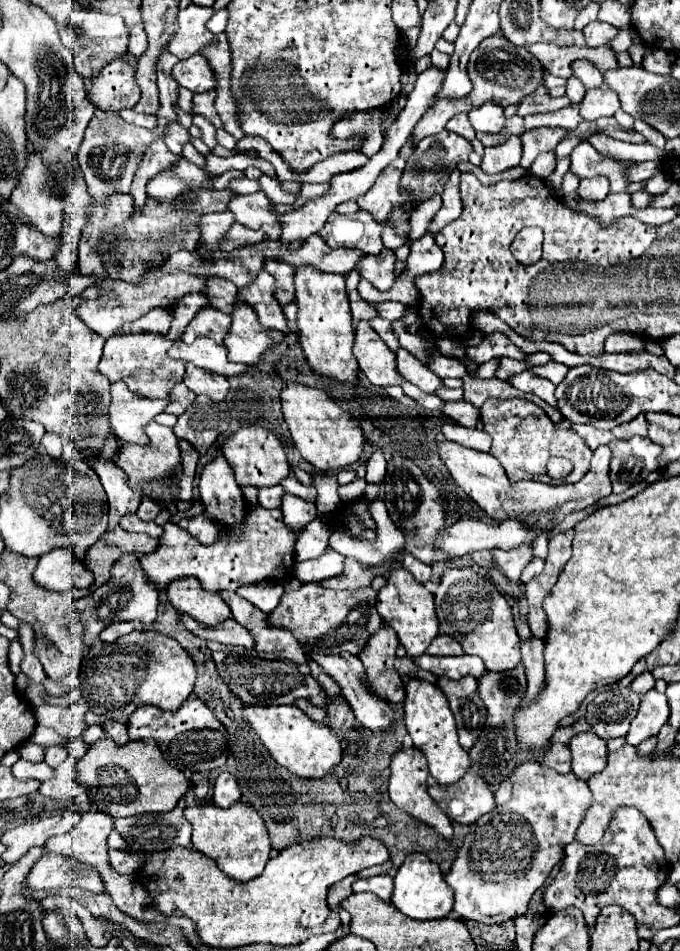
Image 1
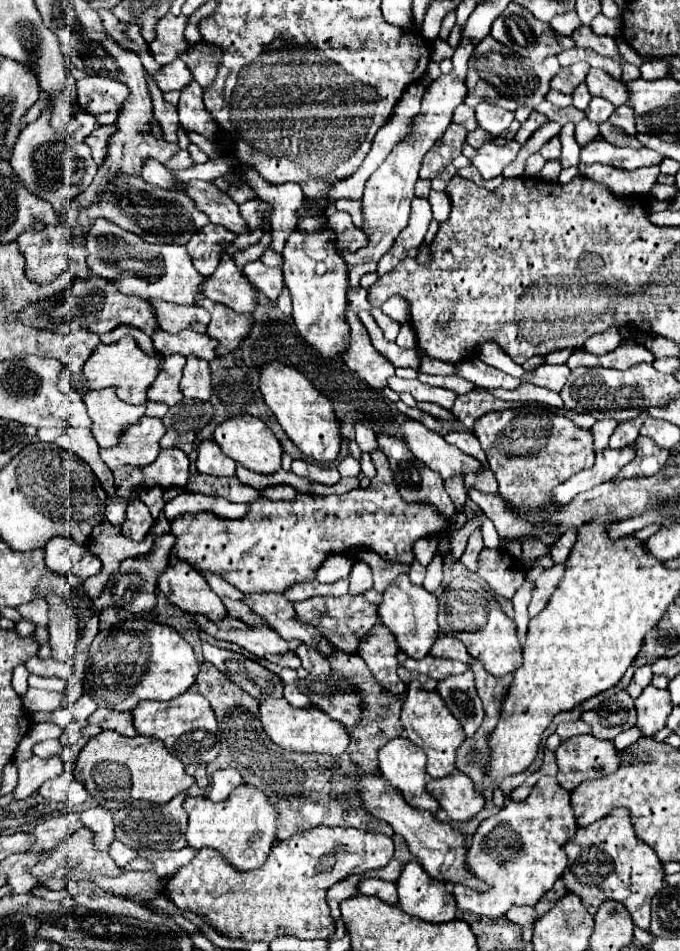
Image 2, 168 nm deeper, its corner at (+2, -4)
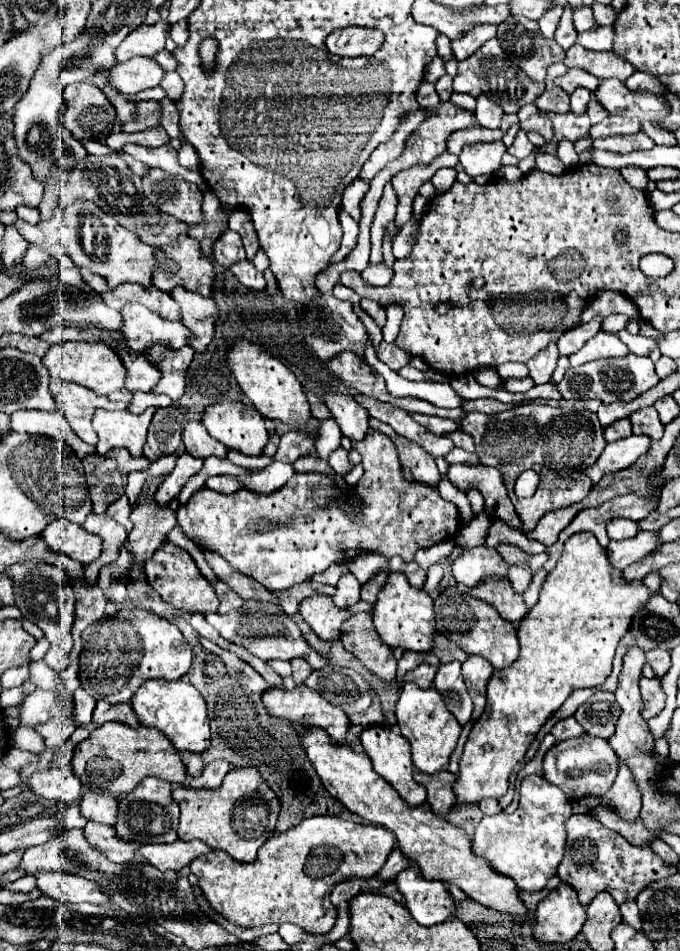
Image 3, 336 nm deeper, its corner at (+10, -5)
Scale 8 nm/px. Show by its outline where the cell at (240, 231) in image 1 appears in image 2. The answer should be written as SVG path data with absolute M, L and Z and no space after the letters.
M206 225L202 231L196 231L192 235L192 239L188 241L186 249L192 257L192 263L194 267L204 275L208 277L210 273L214 273L214 267L218 263L218 255L220 255L220 243L222 241L232 241L236 239L234 233L226 231L224 227L218 227L218 225Z

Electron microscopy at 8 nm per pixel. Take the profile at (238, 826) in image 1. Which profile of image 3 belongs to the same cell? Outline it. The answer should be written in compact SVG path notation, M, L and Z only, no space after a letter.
M234 768L226 774L218 788L186 788L172 790L172 800L180 806L178 838L202 840L210 848L228 852L238 862L254 862L258 848L274 834L280 814L280 800L260 776L256 768Z

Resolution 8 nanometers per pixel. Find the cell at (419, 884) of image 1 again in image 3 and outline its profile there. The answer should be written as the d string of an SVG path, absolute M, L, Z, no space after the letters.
M410 864L396 876L396 886L404 894L406 908L422 926L440 924L454 914L456 902L446 884L426 880L416 864Z

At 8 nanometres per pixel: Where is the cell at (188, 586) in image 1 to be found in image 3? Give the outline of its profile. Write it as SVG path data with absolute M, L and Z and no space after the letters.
M166 540L152 554L152 558L144 562L144 572L150 586L160 594L164 602L172 604L174 608L184 610L184 612L200 612L200 614L218 612L218 596L214 592L214 586L200 574L194 558L184 548Z

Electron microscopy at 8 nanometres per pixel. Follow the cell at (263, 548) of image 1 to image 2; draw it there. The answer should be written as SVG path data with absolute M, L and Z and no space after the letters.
M382 451L372 453L378 467L366 489L352 489L344 495L298 495L294 503L258 499L242 519L224 519L212 513L180 515L170 521L176 537L174 555L190 563L202 577L224 577L240 590L248 581L248 593L284 593L298 581L314 579L314 571L332 553L368 547L386 561L412 563L412 545L420 537L446 529L430 505L404 503L392 483L390 465Z

